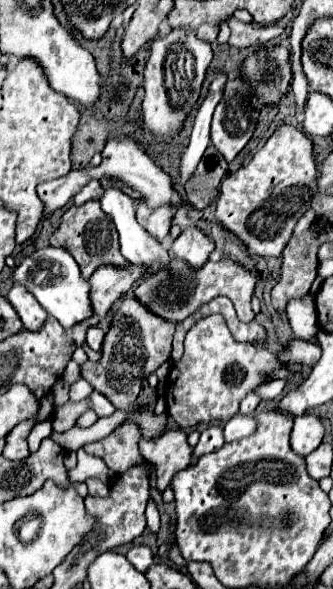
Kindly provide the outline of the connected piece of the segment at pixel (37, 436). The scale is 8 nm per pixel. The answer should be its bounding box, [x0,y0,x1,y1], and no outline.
[28,420,52,452]

